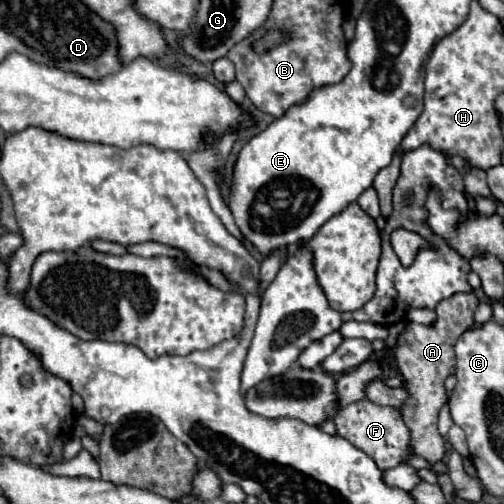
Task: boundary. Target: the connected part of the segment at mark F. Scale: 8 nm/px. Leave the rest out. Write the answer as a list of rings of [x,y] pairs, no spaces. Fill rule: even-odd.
[[[361,400],[361,402],[353,402],[353,404],[345,406],[343,410],[339,410],[335,414],[333,422],[337,426],[337,434],[341,438],[349,440],[359,450],[363,450],[369,458],[373,458],[379,470],[393,468],[393,466],[401,464],[411,454],[411,450],[409,450],[409,430],[407,430],[397,408],[377,406],[369,400]]]

